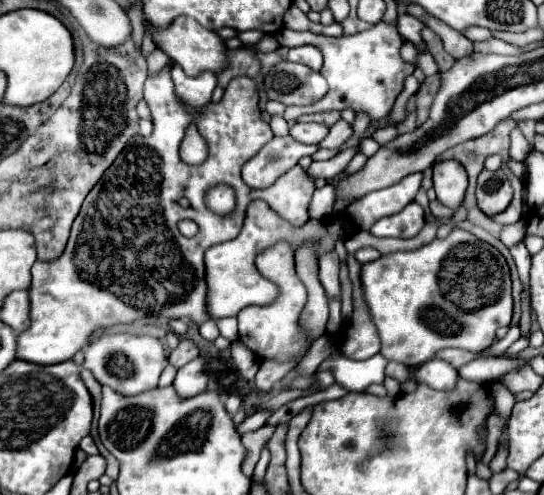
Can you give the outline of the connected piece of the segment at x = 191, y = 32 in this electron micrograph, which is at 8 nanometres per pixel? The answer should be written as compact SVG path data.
M177 17L171 25L167 27L153 27L151 23L147 23L149 35L153 39L153 43L163 49L163 53L167 53L175 63L179 63L183 67L183 71L187 71L187 75L199 75L199 71L221 71L225 67L225 43L219 35L215 35L211 29L205 29L203 25L199 25L195 19L189 17Z

